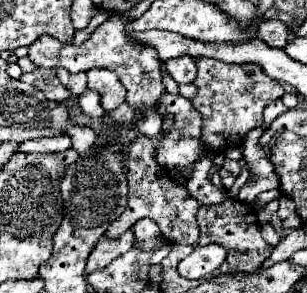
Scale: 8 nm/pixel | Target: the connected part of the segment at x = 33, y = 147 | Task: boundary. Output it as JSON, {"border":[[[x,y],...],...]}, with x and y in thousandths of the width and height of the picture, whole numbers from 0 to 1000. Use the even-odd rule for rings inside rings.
{"border":[[[218,461],[192,468],[140,468],[140,474],[107,474],[107,481],[75,481],[62,495],[68,522],[192,522],[231,502],[231,474]]]}

